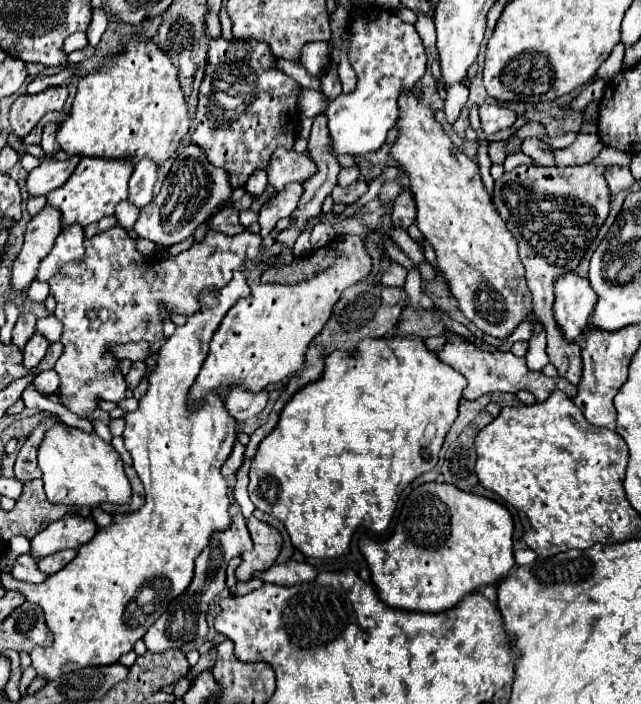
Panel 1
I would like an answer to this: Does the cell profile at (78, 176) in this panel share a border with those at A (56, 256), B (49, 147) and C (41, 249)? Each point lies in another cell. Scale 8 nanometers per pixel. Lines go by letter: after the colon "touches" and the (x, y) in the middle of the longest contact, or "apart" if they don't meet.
A: touches (74, 223)
B: apart
C: touches (58, 211)

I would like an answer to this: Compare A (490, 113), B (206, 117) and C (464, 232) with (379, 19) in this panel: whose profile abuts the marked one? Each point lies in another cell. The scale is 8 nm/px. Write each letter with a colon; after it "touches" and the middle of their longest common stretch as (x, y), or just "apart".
A: apart
B: touches (297, 102)
C: touches (397, 103)

